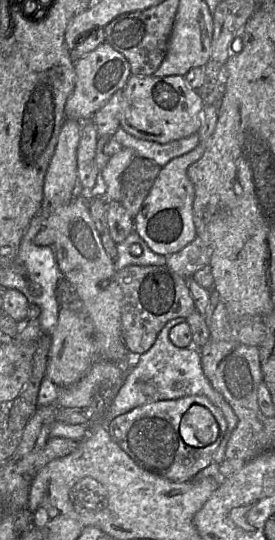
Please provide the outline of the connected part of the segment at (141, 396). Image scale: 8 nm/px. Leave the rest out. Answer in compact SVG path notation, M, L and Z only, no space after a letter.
M178 317L169 320L160 333L153 346L144 354L134 357L134 365L132 362L124 363L125 371L128 371L125 380L116 396L109 403L105 414L100 414L100 420L94 418L94 422L105 423L108 427L109 423L117 416L124 414L133 408L148 403L154 403L161 400L172 400L192 395L206 396L213 405L218 407L227 422L227 430L232 432L238 422L238 418L230 405L223 396L217 392L205 376L202 368L201 352L195 347L179 348L170 340L172 329L181 324L187 323L187 318Z

